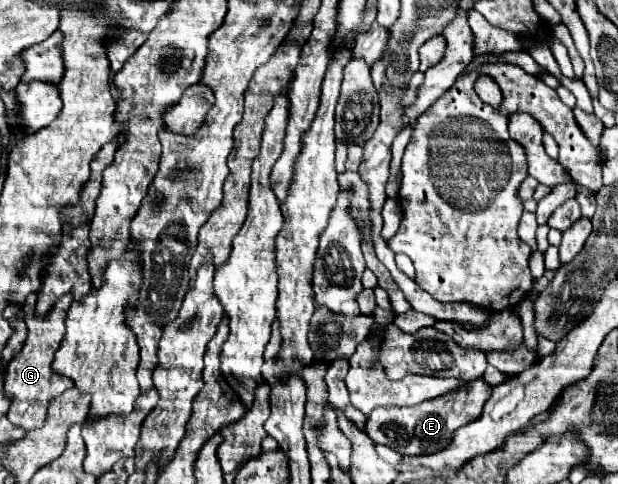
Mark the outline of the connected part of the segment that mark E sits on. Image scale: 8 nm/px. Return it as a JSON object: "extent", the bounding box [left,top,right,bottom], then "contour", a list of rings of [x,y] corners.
{"extent":[366,379,492,455],"contour":[[[474,379],[468,381],[466,387],[446,393],[438,399],[428,399],[414,407],[376,407],[366,423],[366,433],[374,443],[382,443],[398,451],[400,455],[420,455],[420,453],[432,453],[442,451],[454,435],[458,427],[464,427],[466,423],[472,423],[482,413],[482,405],[490,397],[492,387],[482,381]]]}

